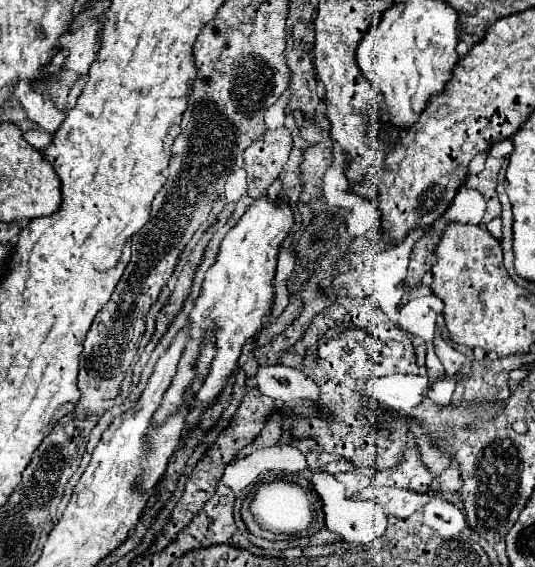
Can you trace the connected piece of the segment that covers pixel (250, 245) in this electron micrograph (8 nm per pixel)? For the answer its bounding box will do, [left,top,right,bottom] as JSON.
[155,195,295,435]

